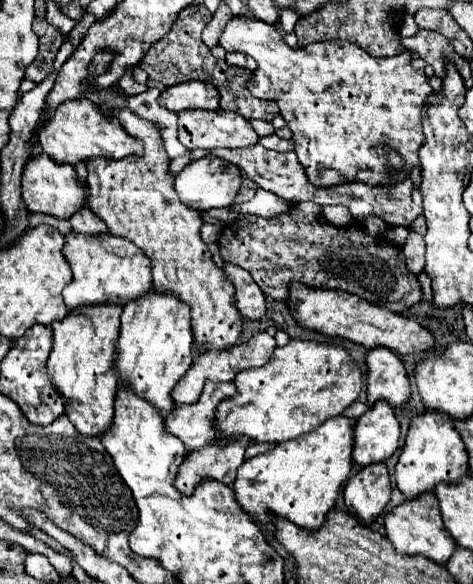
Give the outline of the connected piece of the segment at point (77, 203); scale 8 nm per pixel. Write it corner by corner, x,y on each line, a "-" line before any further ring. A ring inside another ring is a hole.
45,152
35,154
23,170
23,200
29,212
43,212
55,218
71,218
81,206
85,206
85,186
77,180
77,172
71,164
57,164

